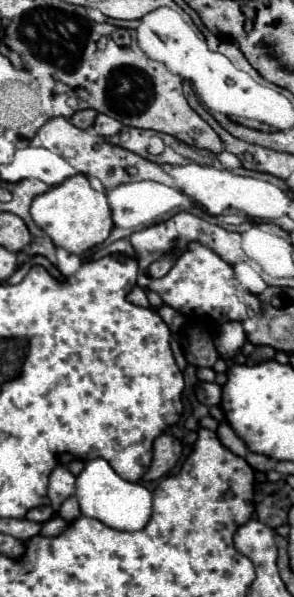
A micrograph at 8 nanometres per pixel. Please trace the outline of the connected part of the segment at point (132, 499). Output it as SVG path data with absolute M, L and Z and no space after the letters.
M93 459L85 465L75 481L75 497L79 499L81 513L85 517L99 519L101 523L117 531L139 531L151 517L151 493L139 483L121 479L105 459Z

